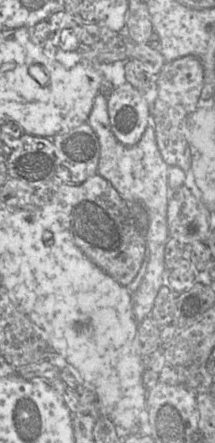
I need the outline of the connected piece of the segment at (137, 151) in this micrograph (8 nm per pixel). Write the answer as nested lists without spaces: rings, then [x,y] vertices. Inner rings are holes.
[[[98,93],[95,97],[87,123],[96,134],[99,143],[97,174],[106,179],[130,205],[141,205],[148,216],[148,225],[144,230],[148,265],[140,285],[132,293],[133,313],[139,325],[142,320],[150,316],[158,291],[167,282],[164,251],[170,238],[167,224],[169,166],[164,162],[158,149],[152,122],[134,145],[124,145],[116,139],[109,122],[107,97],[103,94]]]

